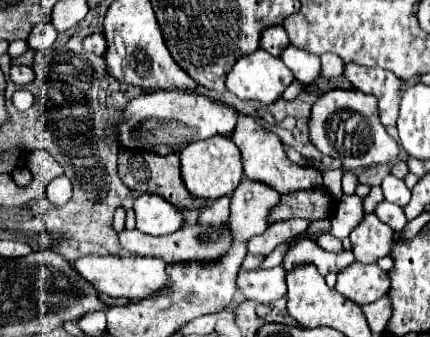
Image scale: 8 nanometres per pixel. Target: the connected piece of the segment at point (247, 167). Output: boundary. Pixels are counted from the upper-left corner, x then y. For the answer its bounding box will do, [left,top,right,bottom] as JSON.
[231,115,323,195]

